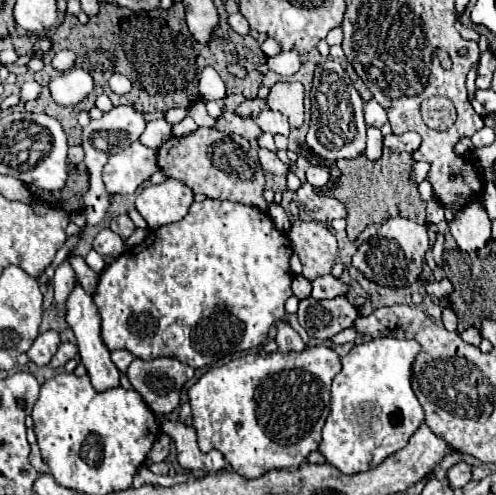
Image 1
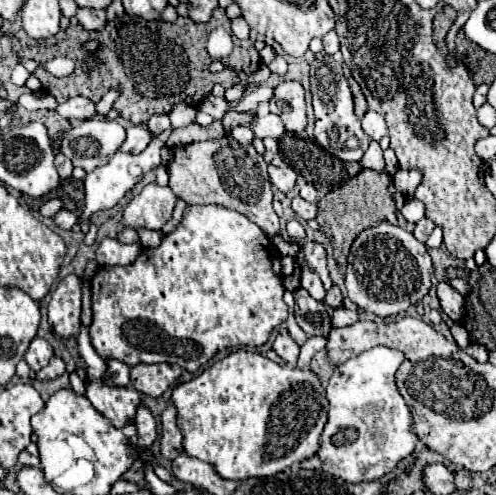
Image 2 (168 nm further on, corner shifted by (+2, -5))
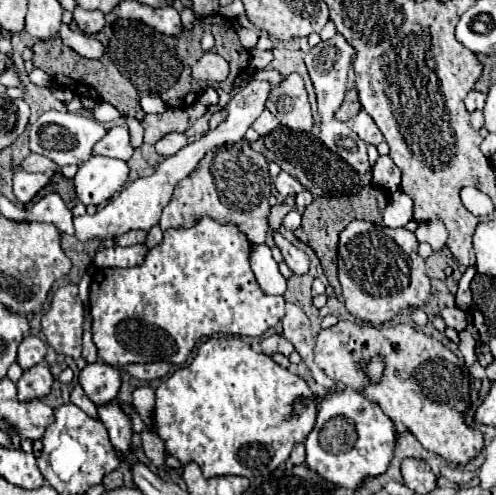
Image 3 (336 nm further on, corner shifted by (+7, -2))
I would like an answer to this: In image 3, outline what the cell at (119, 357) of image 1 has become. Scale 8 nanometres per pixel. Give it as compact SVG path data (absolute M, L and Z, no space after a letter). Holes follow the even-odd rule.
M104 361L86 365L80 371L78 381L94 403L108 403L108 399L116 399L120 391L120 383L122 383L120 371Z

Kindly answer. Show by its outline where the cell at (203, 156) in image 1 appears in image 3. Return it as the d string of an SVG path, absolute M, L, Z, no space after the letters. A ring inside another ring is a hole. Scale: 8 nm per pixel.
M246 141L214 147L204 155L192 175L176 185L172 201L162 211L160 229L190 227L194 219L208 215L220 223L236 223L254 245L266 243L270 231L270 191L272 181L268 177L268 161L262 153L254 151Z

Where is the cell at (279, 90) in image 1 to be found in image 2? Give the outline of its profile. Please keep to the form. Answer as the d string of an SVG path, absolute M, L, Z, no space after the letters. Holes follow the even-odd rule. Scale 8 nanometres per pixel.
M289 80L281 82L275 88L275 96L269 102L271 112L277 114L287 132L303 132L307 126L307 110L305 110L305 92L301 82Z

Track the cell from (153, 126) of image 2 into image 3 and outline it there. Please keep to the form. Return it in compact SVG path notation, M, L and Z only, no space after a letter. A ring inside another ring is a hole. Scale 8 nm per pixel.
M124 117L126 125L130 129L130 139L132 139L132 147L138 149L142 145L142 137L144 137L144 127L136 117Z

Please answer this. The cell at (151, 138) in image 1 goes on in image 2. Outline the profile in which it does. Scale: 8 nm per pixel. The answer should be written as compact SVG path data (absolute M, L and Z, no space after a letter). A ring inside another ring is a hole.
M129 126L127 128L127 138L119 146L119 150L129 152L129 154L141 154L147 148L147 144L151 142L151 138L153 136L149 134L149 130L145 126Z

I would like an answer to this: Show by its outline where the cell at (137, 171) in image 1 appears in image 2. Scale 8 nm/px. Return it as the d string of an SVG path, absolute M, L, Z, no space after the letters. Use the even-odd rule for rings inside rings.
M171 129L157 135L153 138L153 142L145 148L145 152L141 152L137 156L135 154L125 154L125 152L115 152L115 156L107 164L103 164L103 166L95 168L93 172L89 172L83 178L83 182L85 182L85 208L83 208L83 212L79 216L78 223L81 224L83 220L89 219L91 214L95 214L95 212L113 208L143 178L145 172L149 172L153 166L159 166L161 164L160 150L166 144L170 135Z

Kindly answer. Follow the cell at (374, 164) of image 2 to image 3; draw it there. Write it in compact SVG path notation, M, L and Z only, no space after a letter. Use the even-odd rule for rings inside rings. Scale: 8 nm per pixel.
M378 157L372 167L372 185L394 193L400 187L400 169L392 163L390 157Z

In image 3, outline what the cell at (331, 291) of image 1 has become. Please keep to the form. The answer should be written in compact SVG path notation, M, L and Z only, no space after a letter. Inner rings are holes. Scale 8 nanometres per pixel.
M278 231L274 233L274 241L276 241L276 245L280 247L286 265L288 265L296 275L306 275L308 269L310 269L310 259L308 259L308 255L306 255L302 249L294 247L292 243L288 243Z

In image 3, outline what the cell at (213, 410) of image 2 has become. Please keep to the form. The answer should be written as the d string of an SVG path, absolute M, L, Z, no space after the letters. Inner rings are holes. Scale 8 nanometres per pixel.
M212 337L206 343L200 345L198 355L194 357L194 361L186 367L180 367L174 375L170 375L166 381L162 381L162 385L156 389L156 411L154 411L154 427L158 431L158 435L166 441L166 451L170 455L174 455L176 459L180 459L182 463L194 461L200 465L204 477L220 477L220 475L240 475L240 477L256 477L256 475L268 475L272 473L276 467L280 467L292 453L292 449L298 443L304 443L308 433L314 429L316 423L316 415L318 415L318 397L310 391L310 387L306 385L306 381L294 373L290 373L288 369L280 367L278 363L272 361L270 355L266 353L256 353L252 351L252 347L248 343L244 343L240 337ZM276 417L282 417L280 425L276 425Z

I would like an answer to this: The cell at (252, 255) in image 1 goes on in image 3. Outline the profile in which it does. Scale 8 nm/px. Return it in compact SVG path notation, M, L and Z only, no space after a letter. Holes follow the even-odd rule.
M200 217L192 227L180 227L180 229L168 229L164 231L164 241L156 247L152 247L144 259L144 263L128 267L128 269L96 269L90 283L90 315L92 315L92 341L98 349L98 357L114 367L124 367L130 363L152 363L152 361L166 361L174 365L184 365L194 349L194 345L202 337L212 335L238 335L238 337L260 337L270 327L274 327L284 317L284 297L278 295L266 295L252 269L250 269L250 249L252 243L248 237L234 225L234 223L218 223L212 217Z

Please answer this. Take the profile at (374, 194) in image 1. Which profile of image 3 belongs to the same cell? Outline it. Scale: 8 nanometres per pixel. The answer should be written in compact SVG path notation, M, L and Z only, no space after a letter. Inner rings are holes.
M364 187L356 195L342 195L342 197L318 197L314 199L302 213L302 225L296 229L296 237L306 241L316 255L320 257L324 275L328 277L330 285L334 287L336 295L340 295L340 281L338 281L338 269L336 269L336 255L338 255L338 237L346 229L348 223L356 219L368 219L372 223L382 223L382 213L388 205L388 195L386 191L378 187Z

